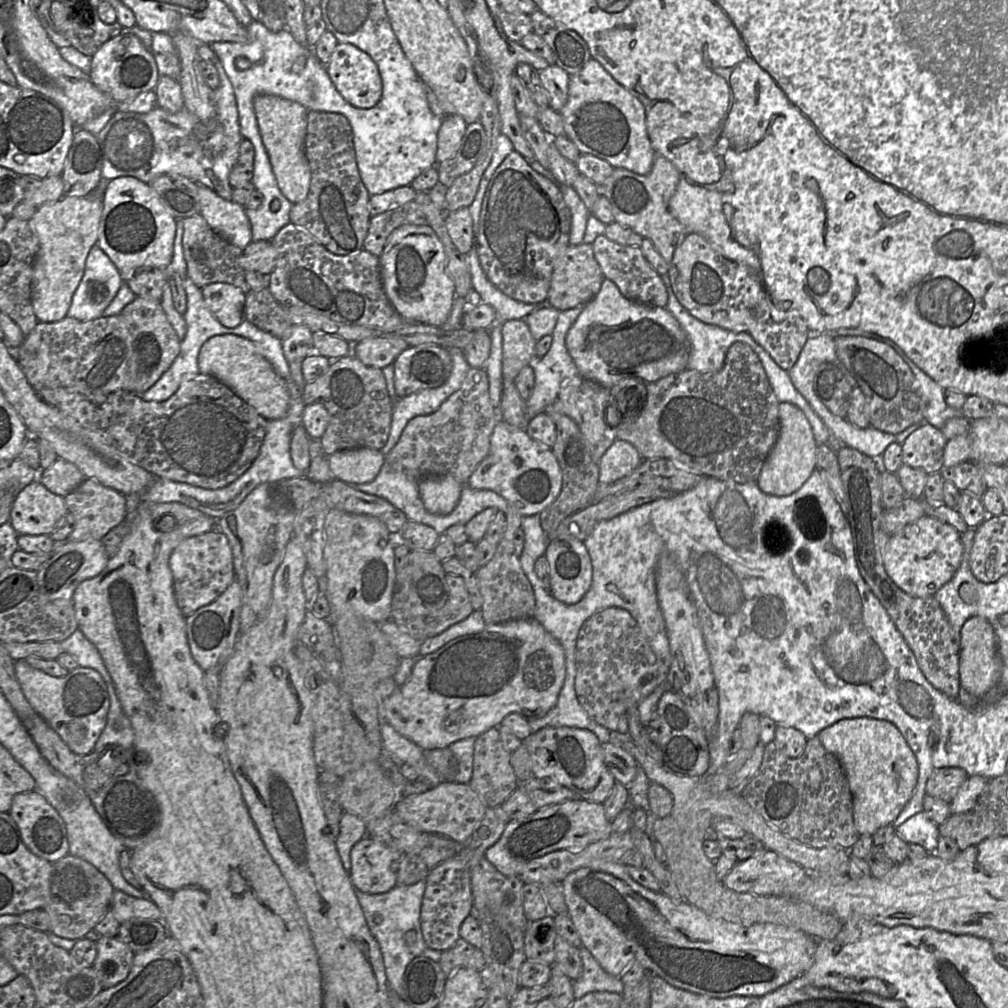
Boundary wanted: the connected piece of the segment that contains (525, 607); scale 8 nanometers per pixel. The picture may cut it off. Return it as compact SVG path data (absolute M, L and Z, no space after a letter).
M509 509L505 512L506 528L497 544L493 558L476 572L480 593L483 598L481 612L486 625L504 623L510 620L533 618L535 595L514 549L514 534L521 528L522 517Z

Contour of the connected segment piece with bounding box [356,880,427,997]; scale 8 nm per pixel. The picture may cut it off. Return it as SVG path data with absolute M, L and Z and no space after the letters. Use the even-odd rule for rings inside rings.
M421 880L412 885L396 885L394 888L390 889L384 893L369 894L356 890L357 900L362 908L364 917L366 919L367 925L377 940L381 954L383 957L383 962L385 966L385 972L387 977L387 983L389 990L393 996L401 997L401 985L403 981L403 975L407 965L417 956L421 956L423 951L426 949L426 944L423 938L420 924L420 912L423 895L426 888L426 880ZM408 931L415 931L416 937L415 941L411 944L405 942L404 936Z

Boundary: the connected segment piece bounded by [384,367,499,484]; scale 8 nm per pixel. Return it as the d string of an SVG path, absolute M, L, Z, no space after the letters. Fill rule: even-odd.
M469 367L461 387L449 396L438 410L409 420L397 443L384 456L384 460L395 472L416 481L430 475L451 476L459 483L465 484L477 465L487 456L490 438L498 422L498 410L493 407L489 396L487 373L483 369Z

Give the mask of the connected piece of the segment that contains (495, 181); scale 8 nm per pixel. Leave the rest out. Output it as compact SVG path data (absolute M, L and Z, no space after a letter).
M511 152L495 170L482 203L476 248L484 273L514 300L527 304L546 301L555 262L570 245L571 220L557 183L536 172L518 152Z

